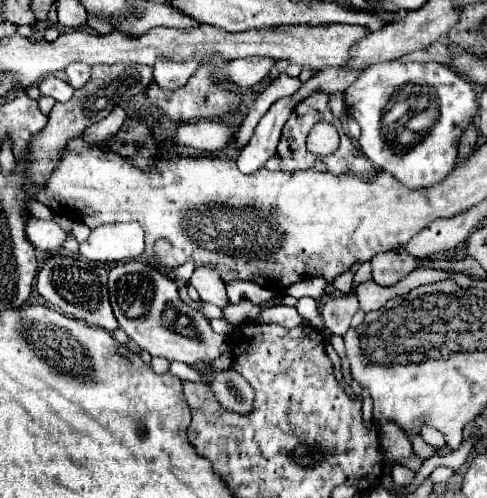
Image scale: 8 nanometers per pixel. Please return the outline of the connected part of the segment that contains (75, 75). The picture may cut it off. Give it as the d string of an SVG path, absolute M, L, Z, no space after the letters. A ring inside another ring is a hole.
M74 62L74 66L66 68L66 78L72 88L82 88L90 80L90 74L92 74L92 68L82 62Z

